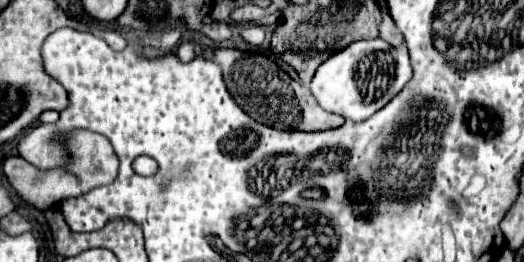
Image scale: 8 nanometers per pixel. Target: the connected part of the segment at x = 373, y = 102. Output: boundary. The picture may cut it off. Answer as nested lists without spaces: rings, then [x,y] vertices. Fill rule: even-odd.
[[[383,39],[355,41],[341,53],[329,57],[315,73],[309,89],[319,105],[335,115],[351,121],[363,121],[385,107],[411,79],[411,63],[407,49],[397,49]]]

